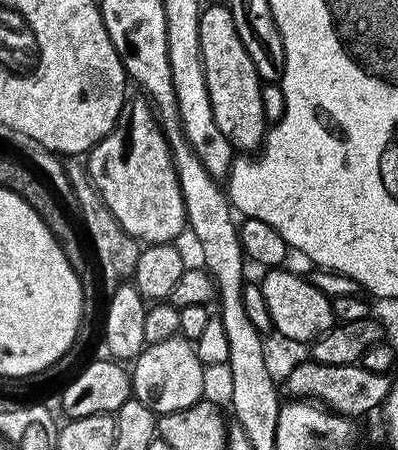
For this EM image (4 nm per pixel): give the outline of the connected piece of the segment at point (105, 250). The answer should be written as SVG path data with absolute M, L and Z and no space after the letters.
M73 159L70 161L73 161L73 162L71 162L70 165L66 167L65 173L67 176L69 176L69 185L71 188L73 188L74 199L77 200L77 209L79 212L81 212L81 221L83 224L85 224L86 234L84 233L84 236L87 238L87 241L88 241L87 236L89 236L89 241L91 244L93 244L93 253L95 256L97 256L97 265L99 268L101 268L101 277L103 280L105 280L105 285L107 287L106 290L109 290L109 291L115 290L119 288L120 285L126 284L126 282L128 282L130 278L134 276L134 273L136 271L136 264L139 261L140 253L143 248L142 242L138 241L136 237L132 237L132 235L130 235L130 233L128 233L127 231L123 231L123 227L119 223L119 219L115 219L115 215L111 215L111 207L107 207L107 203L103 203L103 195L99 195L99 191L91 183L91 179L89 178L89 172L85 169L84 164L82 164L82 162L77 159Z

